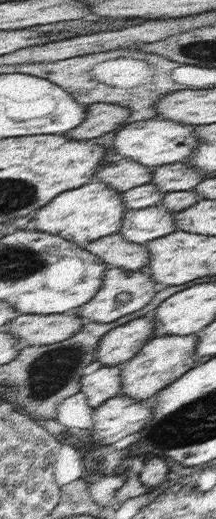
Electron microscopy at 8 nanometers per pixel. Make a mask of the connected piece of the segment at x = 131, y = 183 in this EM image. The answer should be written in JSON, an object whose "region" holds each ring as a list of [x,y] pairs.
{"region":[[[124,157],[113,164],[101,164],[94,179],[107,182],[113,190],[124,193],[151,182],[153,169],[154,167],[143,166],[132,158]]]}

